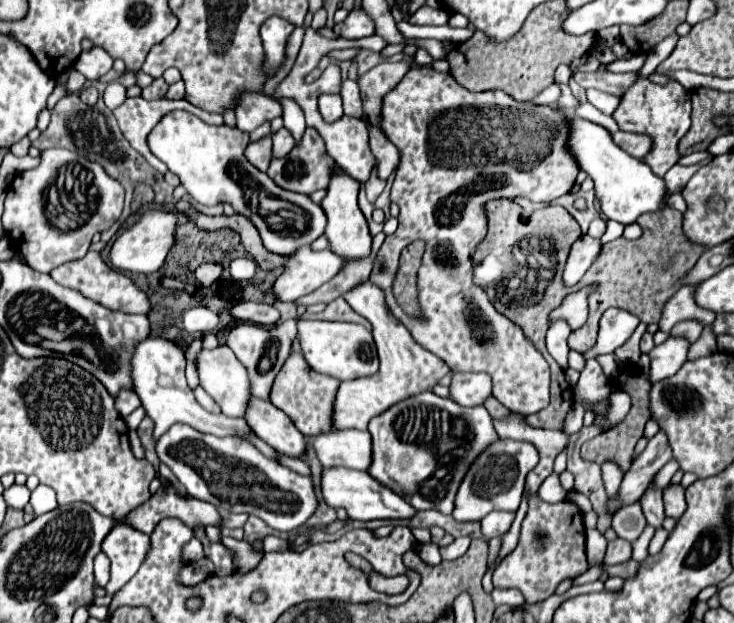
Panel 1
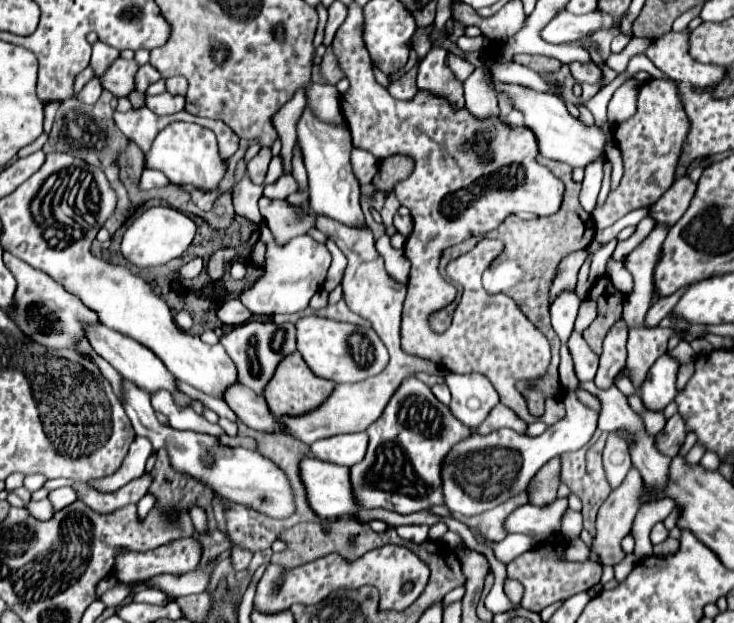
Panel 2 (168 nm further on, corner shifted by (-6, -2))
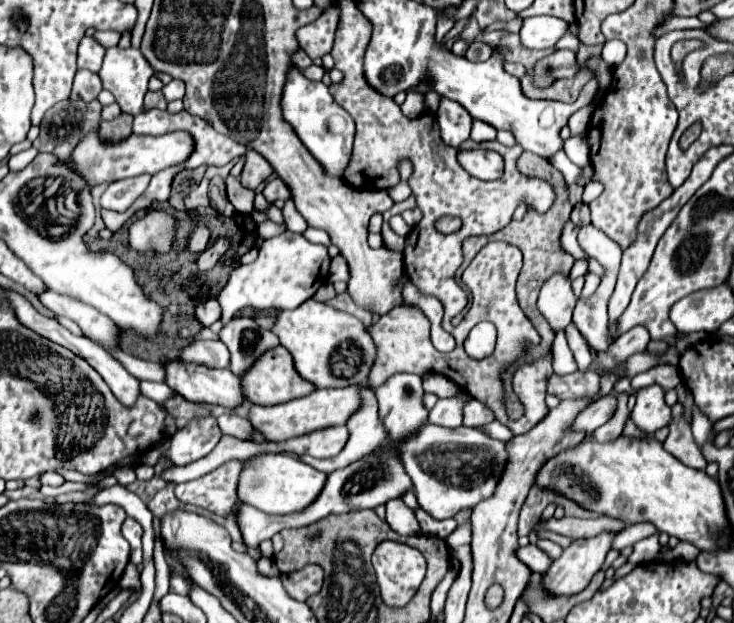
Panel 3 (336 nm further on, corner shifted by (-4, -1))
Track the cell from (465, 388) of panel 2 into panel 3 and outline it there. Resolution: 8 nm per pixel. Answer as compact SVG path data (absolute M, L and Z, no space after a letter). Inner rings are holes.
M460 391L454 397L440 399L434 409L430 409L430 423L440 427L460 427L464 419L464 405L472 397L466 391Z

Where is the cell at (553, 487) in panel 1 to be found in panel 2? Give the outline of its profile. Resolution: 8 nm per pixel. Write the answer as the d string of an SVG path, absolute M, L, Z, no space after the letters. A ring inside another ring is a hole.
M568 510L566 516L562 517L561 533L572 540L579 537L582 530L583 518L581 512L572 512L572 510Z

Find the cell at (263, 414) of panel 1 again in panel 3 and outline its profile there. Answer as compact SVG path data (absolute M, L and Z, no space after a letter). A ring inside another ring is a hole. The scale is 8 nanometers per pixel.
M168 361L166 363L166 385L172 387L178 395L192 403L206 403L206 405L222 405L228 409L236 409L244 403L244 393L240 385L240 377L236 377L230 369L208 369L198 367L194 363L178 363Z

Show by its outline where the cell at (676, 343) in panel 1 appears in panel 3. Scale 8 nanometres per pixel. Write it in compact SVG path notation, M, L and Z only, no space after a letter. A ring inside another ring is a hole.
M648 385L638 391L636 405L632 409L632 419L640 429L654 433L656 429L670 423L670 407L664 401L666 391L660 385Z

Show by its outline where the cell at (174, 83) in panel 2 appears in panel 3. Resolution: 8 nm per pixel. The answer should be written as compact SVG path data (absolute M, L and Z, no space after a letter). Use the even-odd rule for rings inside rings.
M172 79L168 85L164 85L162 89L166 101L174 101L174 99L182 99L184 97L184 83L180 79Z

